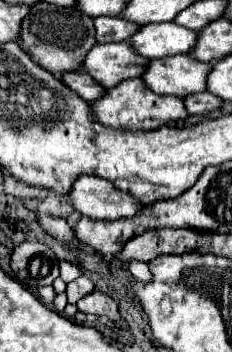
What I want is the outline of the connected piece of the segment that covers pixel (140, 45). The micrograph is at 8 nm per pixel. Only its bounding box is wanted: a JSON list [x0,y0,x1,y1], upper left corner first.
[127,23,195,59]

